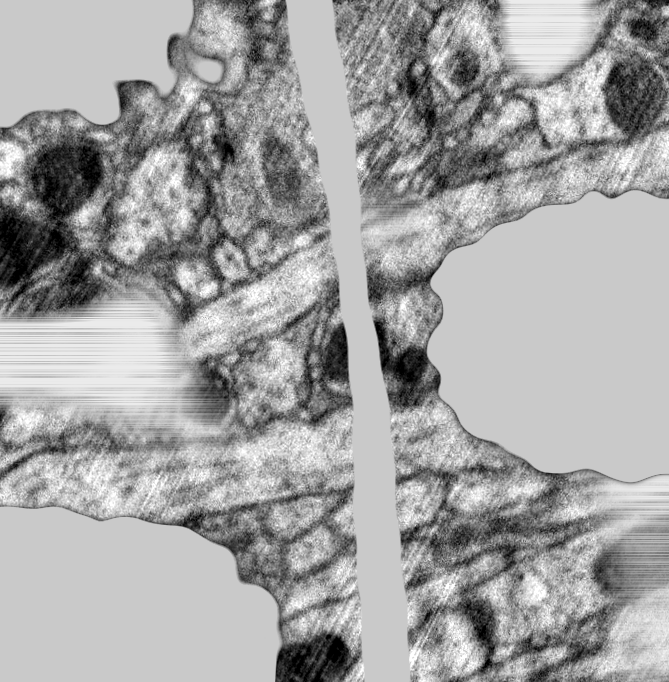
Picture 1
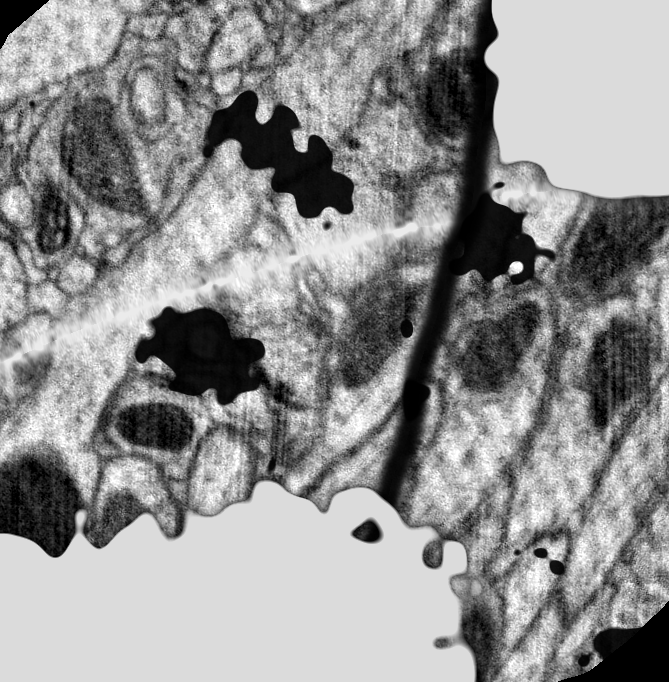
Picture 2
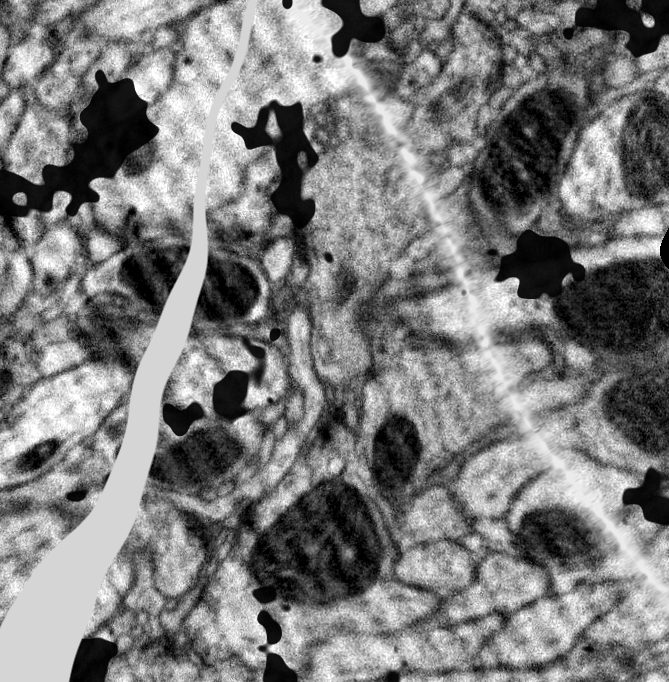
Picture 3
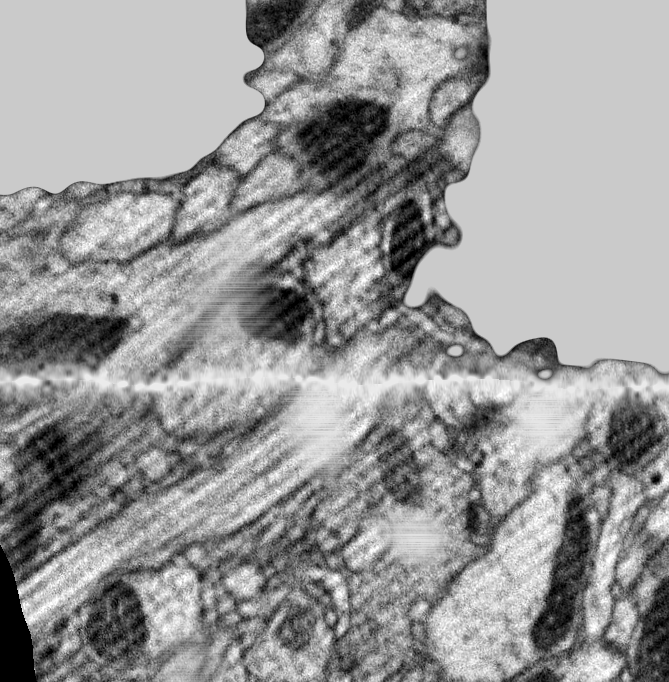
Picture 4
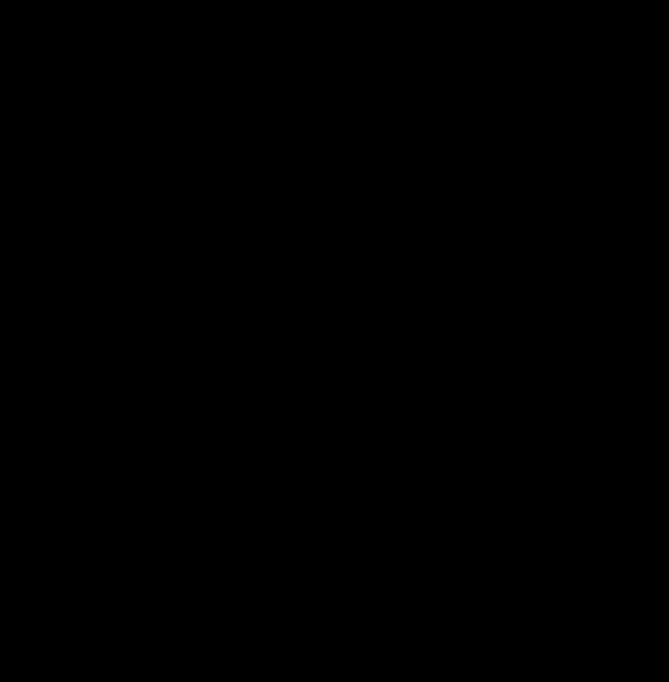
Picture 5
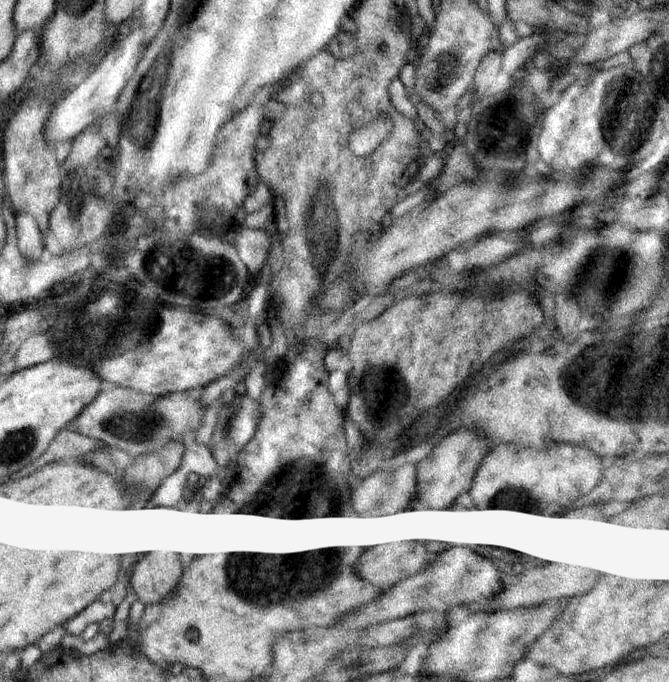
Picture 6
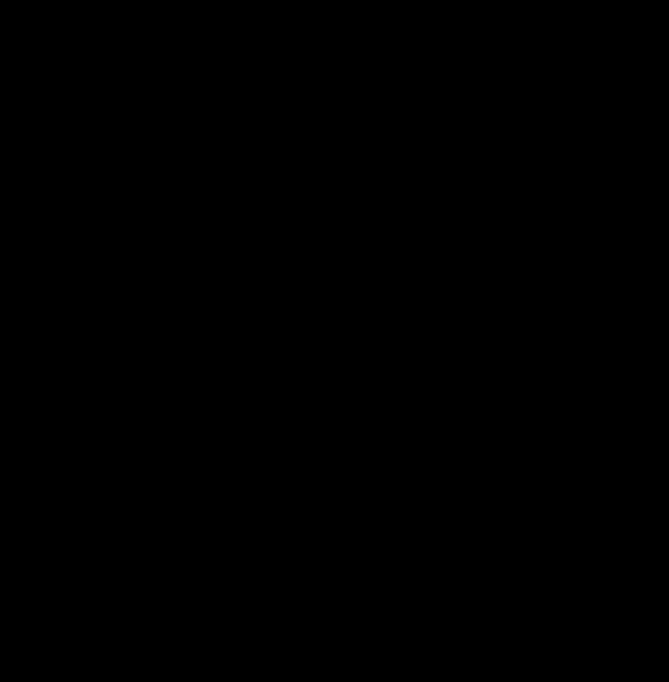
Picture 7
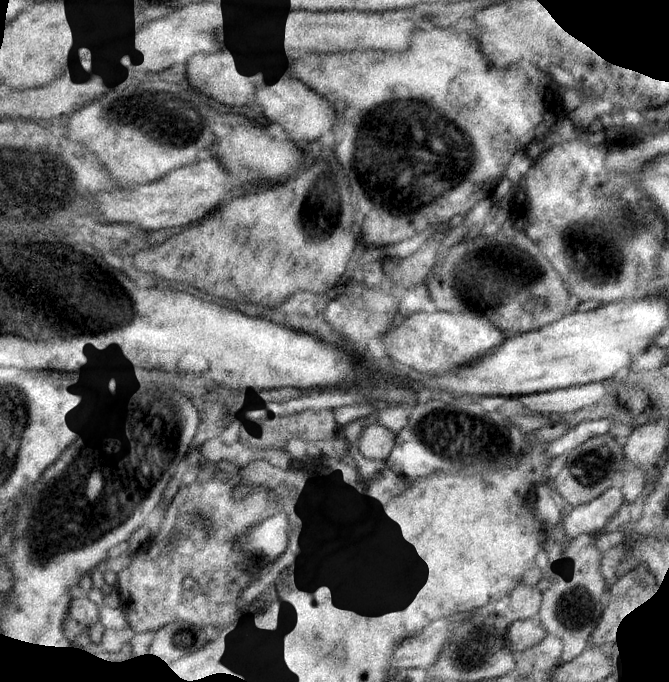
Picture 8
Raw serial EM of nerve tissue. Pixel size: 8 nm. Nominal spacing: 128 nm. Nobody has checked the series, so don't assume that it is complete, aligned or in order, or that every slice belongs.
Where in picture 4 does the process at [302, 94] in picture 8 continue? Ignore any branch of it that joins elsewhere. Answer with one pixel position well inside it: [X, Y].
[239, 149]

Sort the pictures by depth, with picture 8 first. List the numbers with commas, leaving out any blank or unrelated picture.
8, 3, 6, 4, 1, 2

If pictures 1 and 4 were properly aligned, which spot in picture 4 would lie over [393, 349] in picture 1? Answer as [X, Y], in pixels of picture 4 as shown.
[278, 344]

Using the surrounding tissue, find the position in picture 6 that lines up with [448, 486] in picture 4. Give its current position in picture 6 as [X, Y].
[269, 157]

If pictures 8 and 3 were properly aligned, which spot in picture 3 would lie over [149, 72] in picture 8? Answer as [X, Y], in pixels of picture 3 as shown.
[607, 569]

